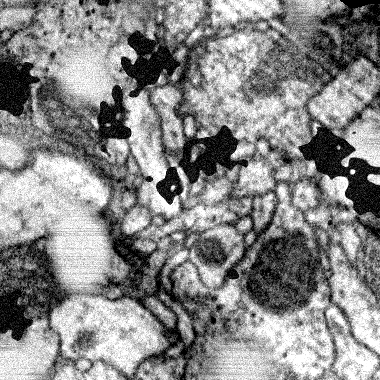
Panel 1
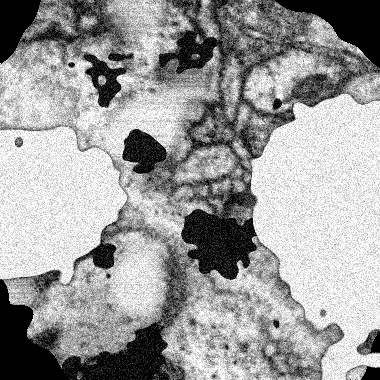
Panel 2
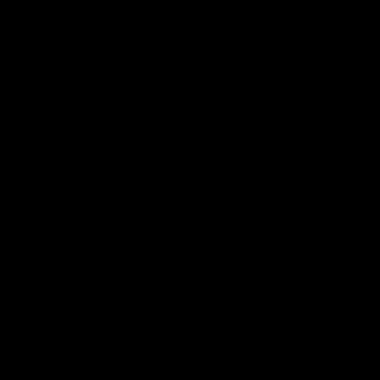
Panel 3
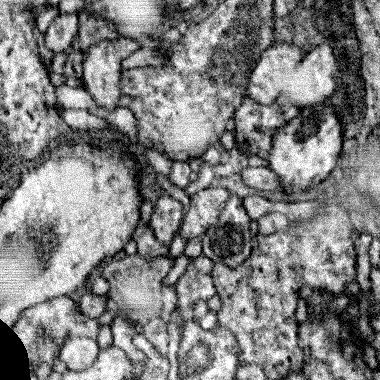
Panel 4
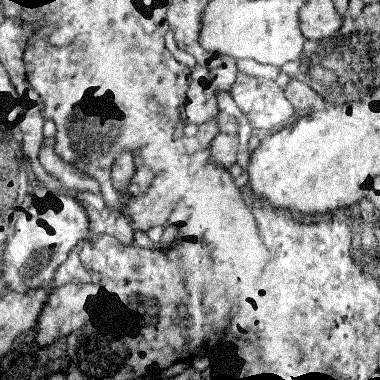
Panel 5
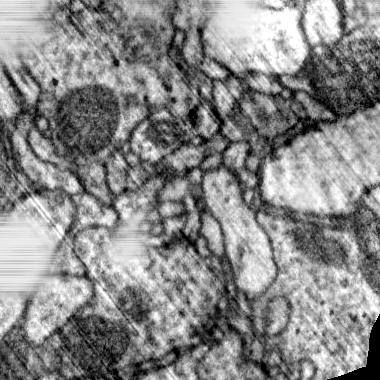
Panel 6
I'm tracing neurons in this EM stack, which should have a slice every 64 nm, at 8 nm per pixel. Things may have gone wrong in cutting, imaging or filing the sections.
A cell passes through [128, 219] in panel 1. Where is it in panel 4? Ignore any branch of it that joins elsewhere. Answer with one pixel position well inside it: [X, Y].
[166, 221]

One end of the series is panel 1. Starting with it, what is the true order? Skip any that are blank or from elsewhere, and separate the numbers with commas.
1, 6, 5, 2, 4

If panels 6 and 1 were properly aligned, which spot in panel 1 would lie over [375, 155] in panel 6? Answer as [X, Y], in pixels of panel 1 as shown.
[2, 198]

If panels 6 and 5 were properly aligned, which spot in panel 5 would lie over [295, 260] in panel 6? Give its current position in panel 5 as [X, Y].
[288, 250]

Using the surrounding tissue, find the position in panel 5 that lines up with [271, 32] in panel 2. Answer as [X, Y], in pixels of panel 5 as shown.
[17, 192]

